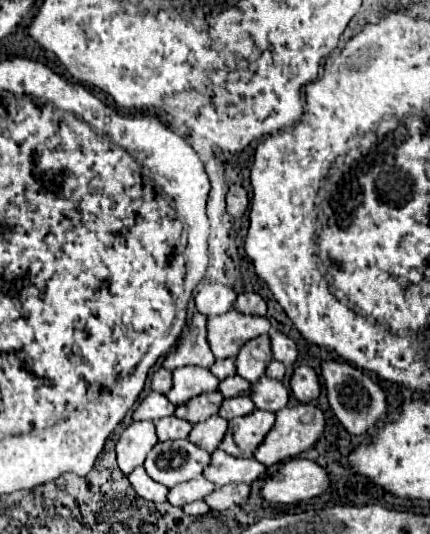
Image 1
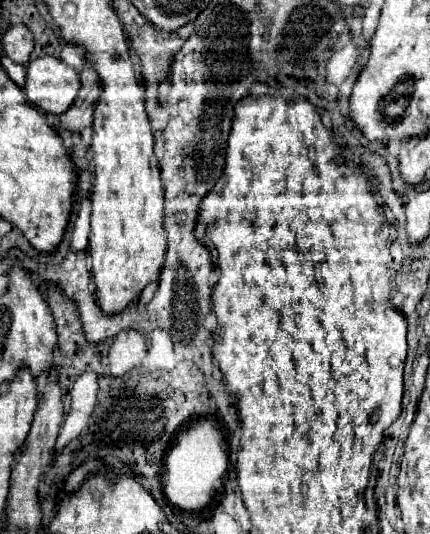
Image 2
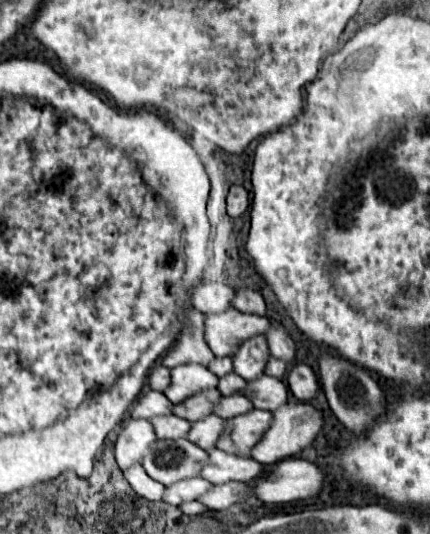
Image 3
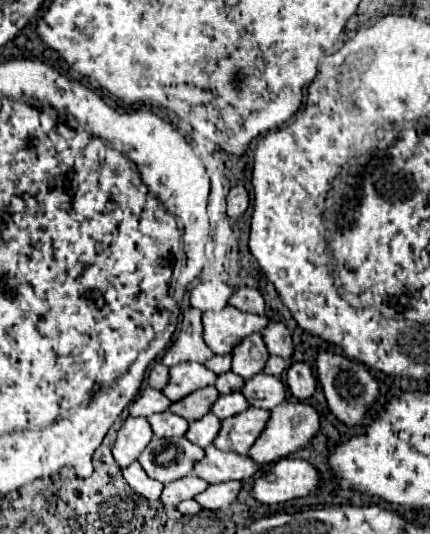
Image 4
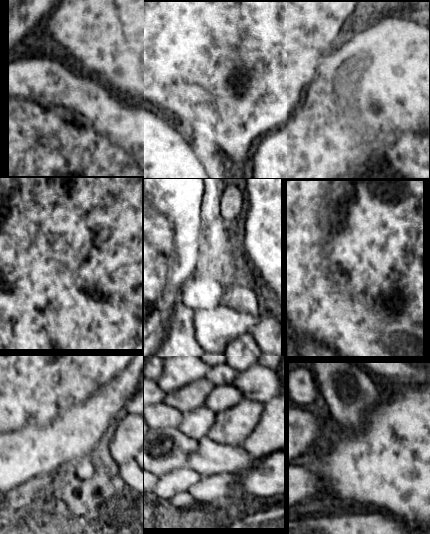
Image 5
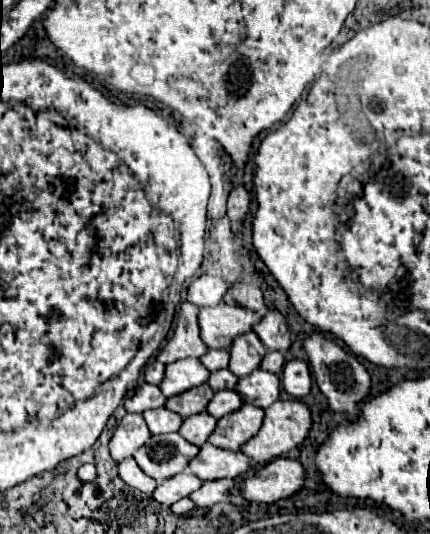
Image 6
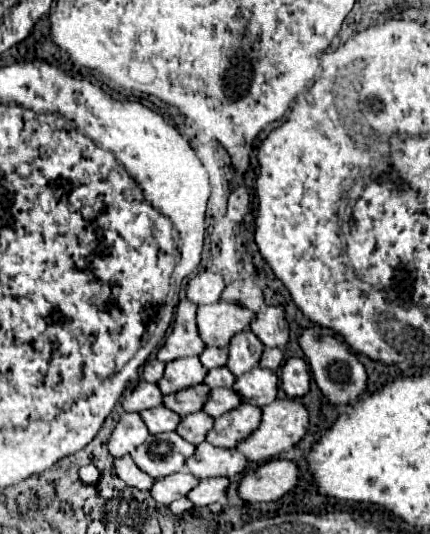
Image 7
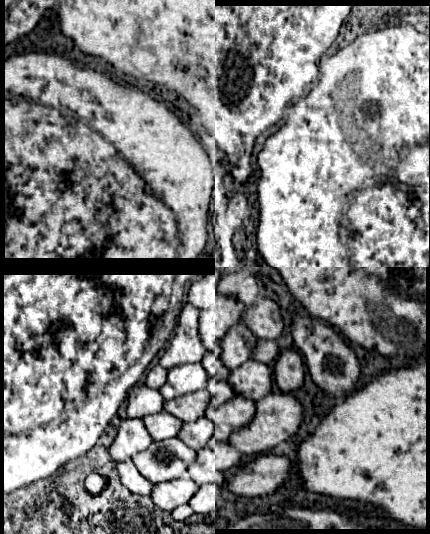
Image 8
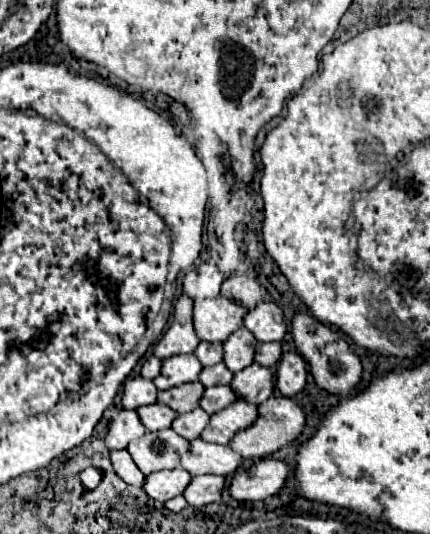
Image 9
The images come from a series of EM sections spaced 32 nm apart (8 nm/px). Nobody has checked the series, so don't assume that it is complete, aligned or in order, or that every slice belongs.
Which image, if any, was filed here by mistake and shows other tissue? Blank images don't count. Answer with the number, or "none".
2

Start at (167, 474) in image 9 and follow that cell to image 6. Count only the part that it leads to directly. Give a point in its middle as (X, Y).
(182, 485)

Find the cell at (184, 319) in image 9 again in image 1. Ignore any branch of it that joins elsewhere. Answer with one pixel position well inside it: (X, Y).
(193, 351)

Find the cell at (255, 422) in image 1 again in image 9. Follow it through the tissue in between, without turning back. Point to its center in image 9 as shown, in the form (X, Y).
(239, 415)

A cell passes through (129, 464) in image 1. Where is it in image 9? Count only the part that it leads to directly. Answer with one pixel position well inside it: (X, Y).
(126, 426)

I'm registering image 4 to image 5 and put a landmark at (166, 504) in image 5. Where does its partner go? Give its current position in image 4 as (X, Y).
(169, 511)

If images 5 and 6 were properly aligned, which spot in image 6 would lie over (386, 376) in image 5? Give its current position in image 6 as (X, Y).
(384, 369)

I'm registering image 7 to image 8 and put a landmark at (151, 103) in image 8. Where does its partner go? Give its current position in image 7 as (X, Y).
(146, 112)

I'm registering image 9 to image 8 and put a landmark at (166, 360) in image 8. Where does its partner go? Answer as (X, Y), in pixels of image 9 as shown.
(162, 353)

